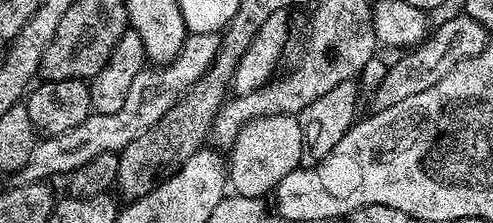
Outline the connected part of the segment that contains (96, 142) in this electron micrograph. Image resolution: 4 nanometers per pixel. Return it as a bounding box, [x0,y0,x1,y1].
[17,32,221,184]

